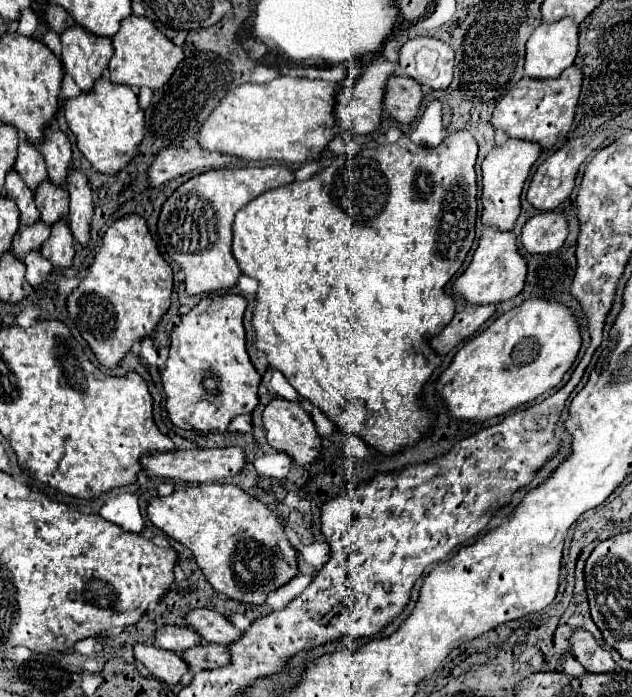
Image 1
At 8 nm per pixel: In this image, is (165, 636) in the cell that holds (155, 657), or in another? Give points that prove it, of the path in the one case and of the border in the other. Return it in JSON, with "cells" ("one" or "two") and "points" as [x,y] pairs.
{"cells":"two","points":[[152,641],[153,645],[157,646],[158,648],[164,648],[164,650],[171,650],[172,652],[176,652],[176,654],[181,655]]}

